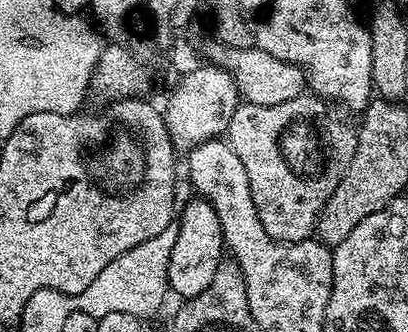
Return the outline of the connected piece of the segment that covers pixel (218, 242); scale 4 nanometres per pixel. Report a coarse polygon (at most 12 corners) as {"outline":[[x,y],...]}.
{"outline":[[195,199],[178,213],[168,288],[206,291],[225,260],[222,223]]}

